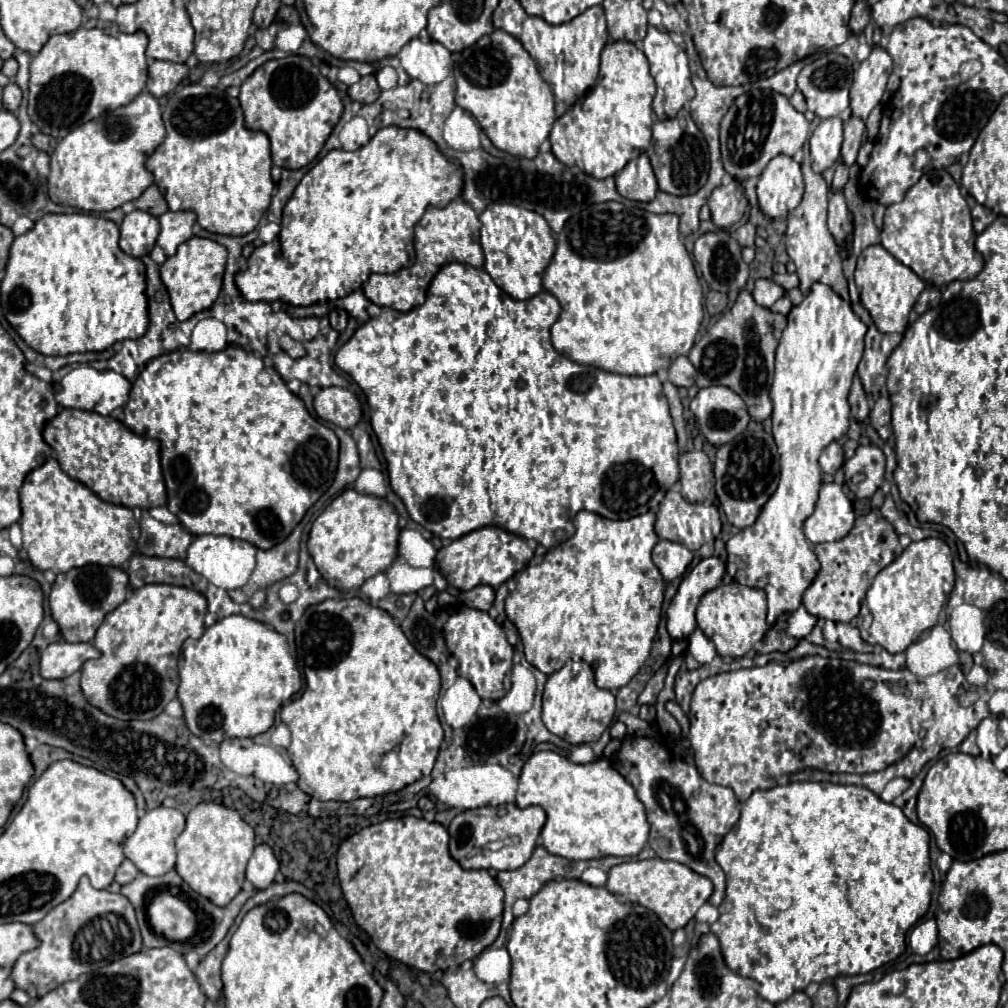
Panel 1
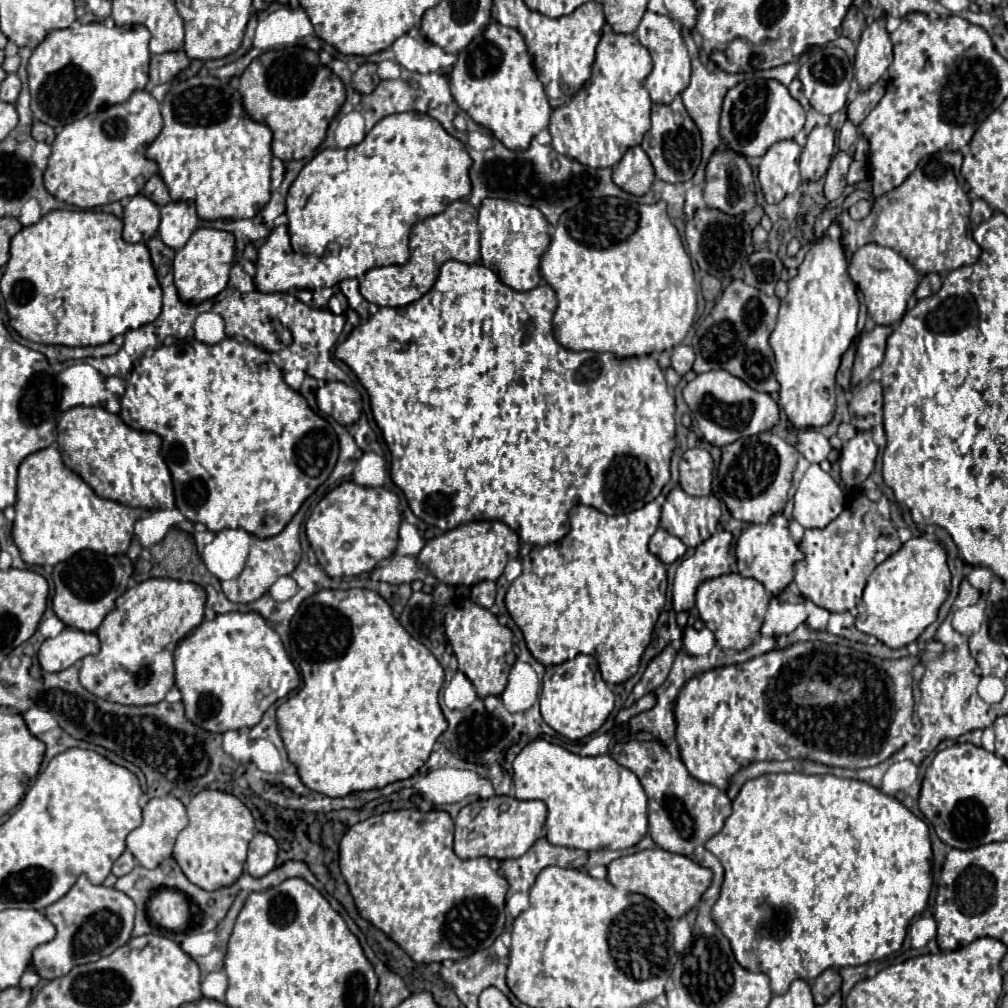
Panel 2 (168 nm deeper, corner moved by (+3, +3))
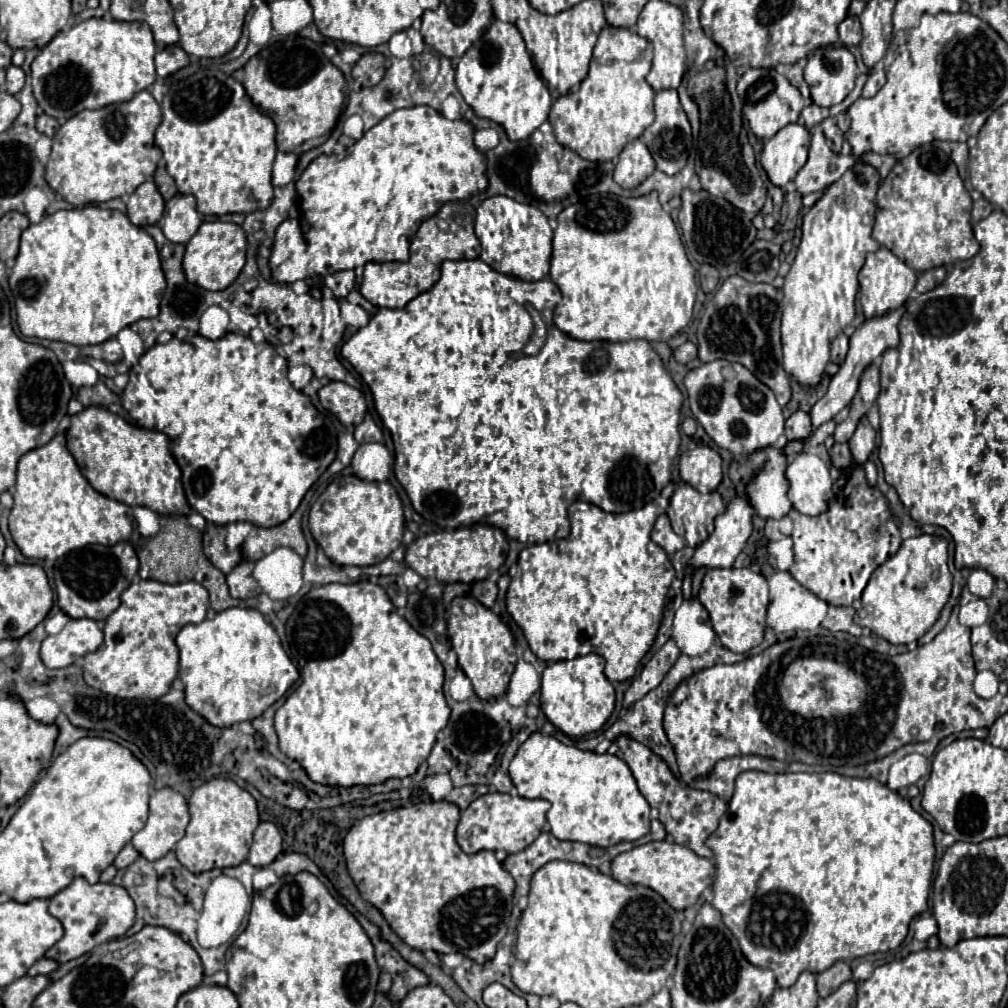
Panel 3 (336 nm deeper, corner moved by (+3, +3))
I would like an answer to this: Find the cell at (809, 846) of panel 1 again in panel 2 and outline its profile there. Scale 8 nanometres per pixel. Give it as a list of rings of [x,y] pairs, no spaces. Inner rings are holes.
[[[779,773],[765,775],[747,781],[739,795],[733,799],[733,813],[725,821],[721,833],[711,837],[705,847],[721,861],[725,869],[725,879],[721,895],[711,909],[711,919],[729,939],[733,955],[741,967],[753,973],[765,973],[771,981],[771,991],[781,995],[789,989],[795,979],[815,979],[831,967],[857,967],[869,961],[877,961],[895,953],[905,939],[909,921],[927,909],[929,891],[933,887],[931,858],[933,857],[929,827],[923,819],[915,817],[907,807],[903,807],[895,797],[889,797],[869,783],[855,779],[841,779],[835,775],[805,775],[805,773]]]

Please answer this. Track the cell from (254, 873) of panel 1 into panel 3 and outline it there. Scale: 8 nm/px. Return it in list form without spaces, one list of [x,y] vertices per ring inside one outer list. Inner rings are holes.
[[[263,821],[255,835],[249,853],[249,863],[255,867],[267,867],[281,853],[281,833],[271,821]]]

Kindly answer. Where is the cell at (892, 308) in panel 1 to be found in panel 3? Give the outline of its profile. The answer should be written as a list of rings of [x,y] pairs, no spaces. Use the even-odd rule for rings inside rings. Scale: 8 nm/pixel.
[[[881,247],[875,253],[867,253],[867,259],[859,271],[859,303],[863,307],[865,317],[877,317],[901,307],[909,299],[915,281],[917,273],[911,267],[907,267],[901,259],[897,259],[889,249]]]

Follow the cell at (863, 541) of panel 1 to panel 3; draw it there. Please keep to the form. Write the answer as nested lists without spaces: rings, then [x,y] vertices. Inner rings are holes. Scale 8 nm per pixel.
[[[861,465],[851,469],[841,491],[845,493],[837,493],[821,515],[809,517],[795,509],[787,513],[793,521],[791,539],[795,551],[795,563],[789,573],[829,605],[853,605],[861,597],[871,573],[891,555],[891,541],[897,537],[897,549],[903,541],[891,519],[885,495],[867,483]]]

